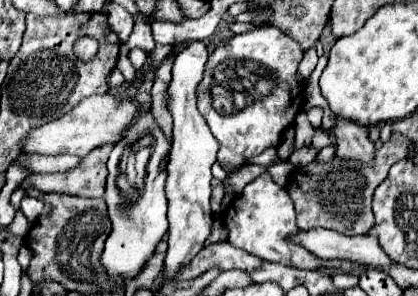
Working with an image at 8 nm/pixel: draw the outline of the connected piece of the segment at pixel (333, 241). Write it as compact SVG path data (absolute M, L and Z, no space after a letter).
M317 227L313 231L299 231L293 239L297 239L297 243L307 247L321 259L347 259L381 269L389 269L395 265L395 261L381 249L379 239L373 235L347 237L343 233Z

